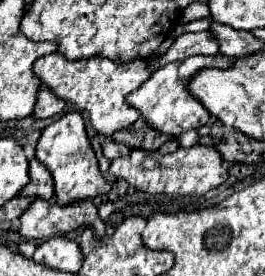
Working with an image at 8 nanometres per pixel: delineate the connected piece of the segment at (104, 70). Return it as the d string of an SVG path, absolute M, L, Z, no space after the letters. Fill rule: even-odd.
M53 52L49 56L41 56L35 62L33 70L41 78L41 82L49 86L59 98L89 112L91 124L99 134L111 136L113 132L131 126L141 116L133 106L127 104L127 96L151 76L147 62L149 58L135 58L133 62L121 64L103 56L91 56L91 58L73 62L63 58L59 52Z

